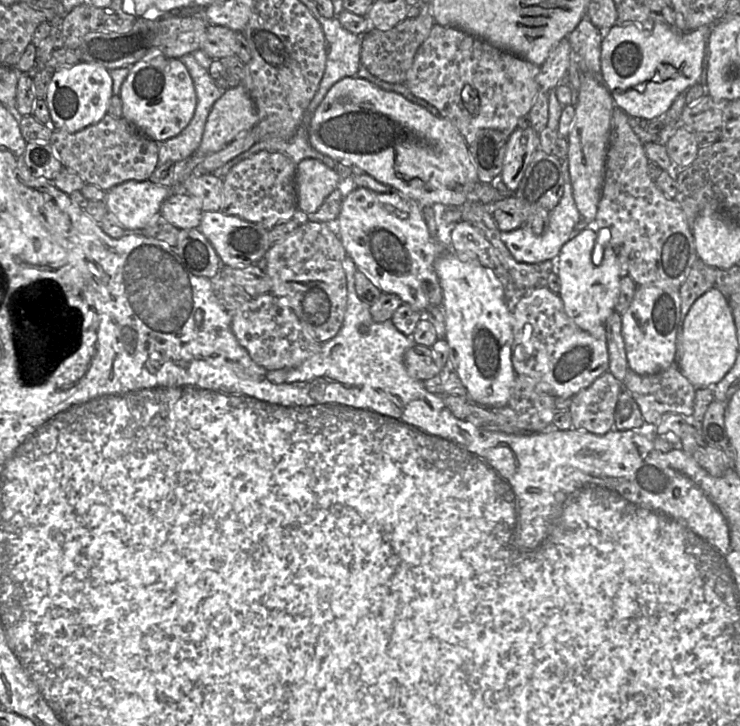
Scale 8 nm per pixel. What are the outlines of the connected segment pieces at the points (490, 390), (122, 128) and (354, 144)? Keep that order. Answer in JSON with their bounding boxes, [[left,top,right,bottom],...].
[[435,249,516,407],[49,114,160,191],[308,77,479,207]]

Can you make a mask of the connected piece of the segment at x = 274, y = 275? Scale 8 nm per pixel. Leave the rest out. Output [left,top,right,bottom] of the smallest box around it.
[264,221,347,344]

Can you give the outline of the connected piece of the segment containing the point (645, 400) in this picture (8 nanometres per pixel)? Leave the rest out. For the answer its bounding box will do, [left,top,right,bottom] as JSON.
[623,364,697,426]

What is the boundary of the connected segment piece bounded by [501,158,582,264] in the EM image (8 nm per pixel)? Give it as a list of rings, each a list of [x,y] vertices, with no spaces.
[[[567,158],[561,159],[561,165],[564,180],[563,195],[558,205],[550,213],[550,222],[547,231],[542,235],[536,235],[533,233],[530,225],[524,225],[512,231],[501,232],[501,240],[507,246],[513,258],[518,262],[535,264],[556,259],[563,245],[570,240],[570,234],[572,233],[575,225],[582,219],[573,197]]]

